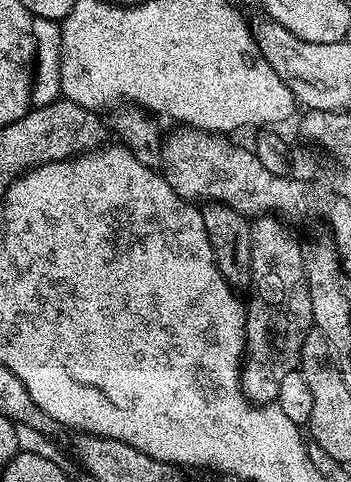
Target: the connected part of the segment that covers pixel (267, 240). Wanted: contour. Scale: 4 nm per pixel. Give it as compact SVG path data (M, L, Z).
M272 213L251 220L252 296L246 299L246 346L240 367L240 388L244 390L246 398L257 405L276 403L282 381L299 368L300 350L308 332L314 327L302 243L288 232L283 221L283 218Z

